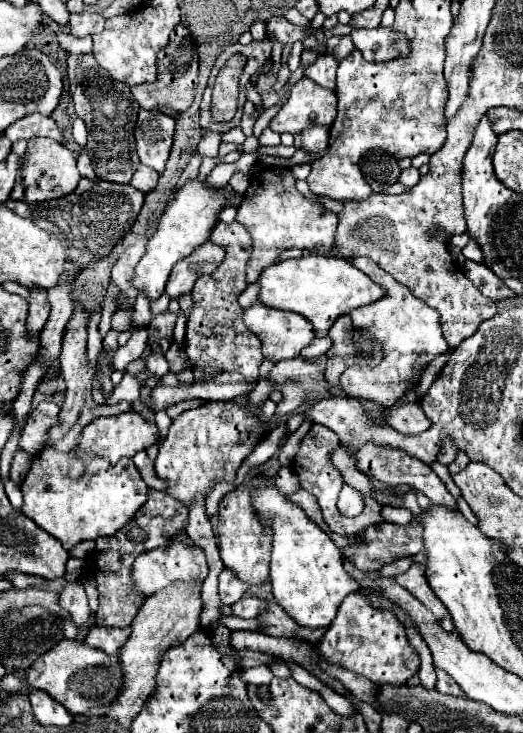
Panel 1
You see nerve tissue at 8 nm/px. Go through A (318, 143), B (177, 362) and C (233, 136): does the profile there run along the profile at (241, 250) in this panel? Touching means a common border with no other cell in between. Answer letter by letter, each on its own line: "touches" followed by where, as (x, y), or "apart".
A: apart
B: touches (188, 359)
C: apart

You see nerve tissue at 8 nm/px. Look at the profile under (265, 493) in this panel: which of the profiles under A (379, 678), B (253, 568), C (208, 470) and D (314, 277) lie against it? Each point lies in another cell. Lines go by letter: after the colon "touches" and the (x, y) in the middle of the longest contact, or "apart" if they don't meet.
A: touches (339, 606)
B: touches (268, 528)
C: apart
D: apart

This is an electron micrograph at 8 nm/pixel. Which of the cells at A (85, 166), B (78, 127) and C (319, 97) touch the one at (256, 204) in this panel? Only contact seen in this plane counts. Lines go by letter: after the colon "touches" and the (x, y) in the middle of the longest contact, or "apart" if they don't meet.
A: apart
B: apart
C: apart

